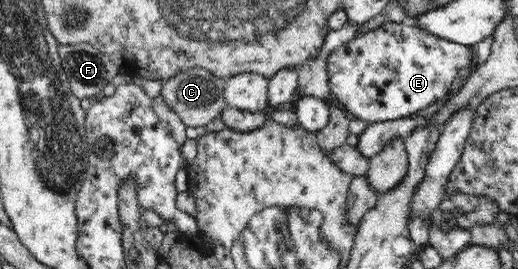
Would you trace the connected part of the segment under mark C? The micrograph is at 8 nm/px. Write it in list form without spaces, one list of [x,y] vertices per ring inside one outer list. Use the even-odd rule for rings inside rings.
[[[203,68],[181,70],[174,78],[163,81],[161,97],[165,103],[182,119],[186,127],[196,128],[206,126],[226,107],[224,86],[226,79],[217,77]]]

